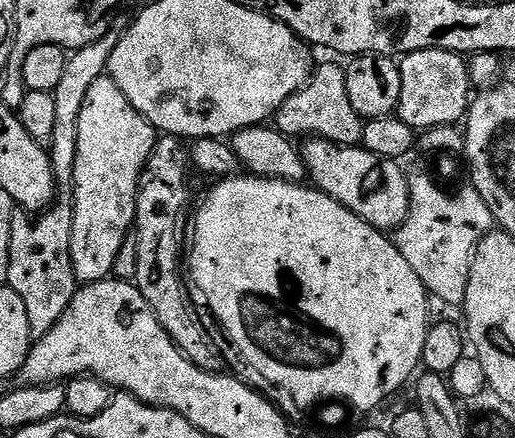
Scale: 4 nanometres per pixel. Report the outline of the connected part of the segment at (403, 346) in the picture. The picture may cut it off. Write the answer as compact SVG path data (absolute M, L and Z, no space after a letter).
M236 176L233 178L224 178L216 181L215 186L207 194L207 199L199 206L199 211L194 211L193 214L193 230L199 235L195 238L195 243L190 243L189 246L189 278L193 283L195 281L194 289L207 297L207 306L215 313L217 321L223 325L225 333L231 337L233 345L239 349L239 354L260 374L260 379L264 383L268 382L270 378L275 378L275 382L283 382L283 386L287 386L287 390L291 390L291 394L295 394L295 398L299 398L299 402L315 402L315 398L331 398L331 394L335 394L335 398L351 398L351 402L355 402L355 406L371 406L375 411L378 411L382 407L382 402L386 400L390 394L395 394L403 385L412 381L413 375L420 369L423 360L423 349L425 348L425 336L427 335L427 327L429 325L429 319L427 317L427 289L425 284L421 284L420 278L417 277L417 272L413 272L412 266L405 260L405 257L398 251L394 241L390 237L387 238L382 229L377 226L371 226L365 220L361 220L361 216L357 216L349 208L345 208L342 202L333 200L328 194L323 193L318 188L312 188L307 184L300 184L297 182L282 182L279 178L256 178L254 176Z

